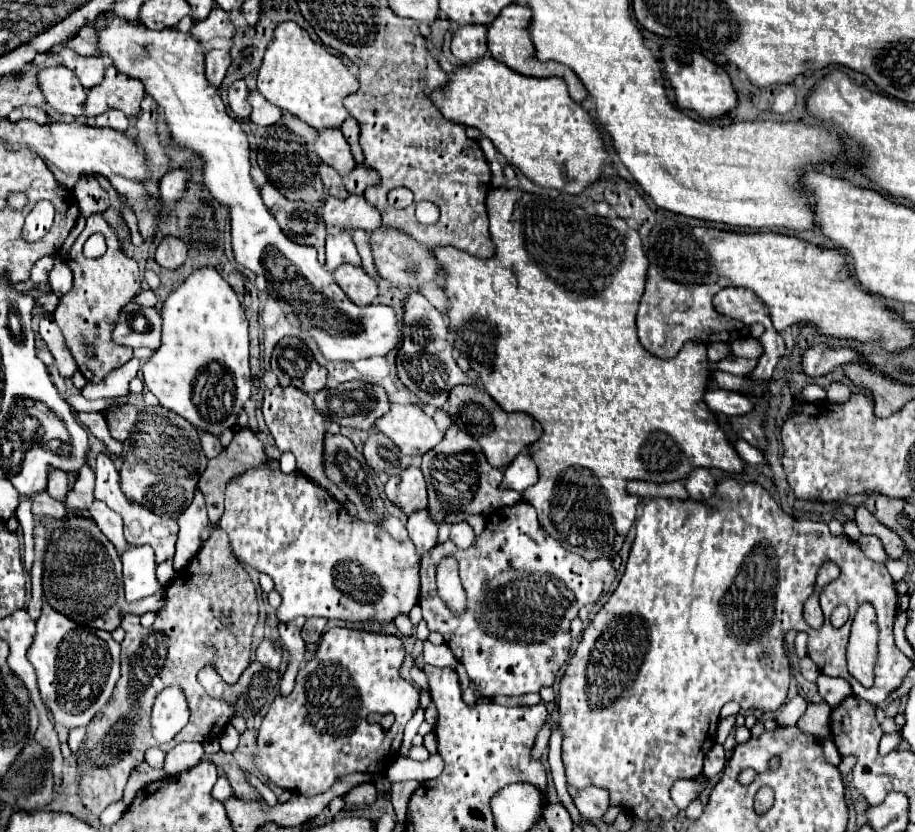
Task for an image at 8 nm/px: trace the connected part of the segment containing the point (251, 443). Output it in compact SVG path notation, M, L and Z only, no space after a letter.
M240 429L240 431L234 435L234 439L230 441L230 445L224 447L224 449L220 451L220 455L216 455L214 459L208 461L206 471L200 475L198 489L204 493L206 507L208 507L208 517L210 517L212 523L218 523L218 519L220 519L220 515L222 515L222 511L224 511L224 487L226 487L226 483L228 483L234 475L238 475L238 473L242 473L244 469L248 469L248 467L252 467L252 465L258 465L258 463L262 463L262 461L266 461L264 445L258 441L258 437L256 437L250 429Z

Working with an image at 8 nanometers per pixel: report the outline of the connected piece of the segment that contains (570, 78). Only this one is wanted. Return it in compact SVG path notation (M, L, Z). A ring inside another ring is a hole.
M508 5L500 11L500 15L488 25L488 51L492 53L494 59L506 63L510 69L514 69L516 73L522 73L522 75L528 75L528 77L560 77L566 81L568 85L568 91L570 91L570 97L580 103L584 101L586 97L586 87L580 83L580 79L576 77L576 73L566 67L566 65L560 65L556 61L538 61L536 55L534 55L534 45L532 41L528 39L528 33L526 33L526 25L530 21L530 9L528 7L522 7L522 5Z

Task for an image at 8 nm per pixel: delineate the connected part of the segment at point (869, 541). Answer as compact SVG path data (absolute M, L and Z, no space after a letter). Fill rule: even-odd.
M860 537L856 543L858 543L860 551L868 559L876 559L876 563L882 563L882 565L888 563L888 553L884 551L884 545L880 543L880 539L876 539L876 537Z

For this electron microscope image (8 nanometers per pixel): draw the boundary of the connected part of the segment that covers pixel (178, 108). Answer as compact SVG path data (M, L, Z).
M110 17L104 29L96 29L96 47L100 55L108 57L122 73L144 83L146 95L162 109L174 143L202 159L204 185L216 201L230 211L236 263L266 279L268 293L282 309L296 317L302 329L312 329L320 353L328 361L354 363L358 359L386 355L394 349L402 335L394 311L386 305L356 307L338 287L332 273L318 263L316 249L290 241L264 205L260 189L250 175L248 137L238 121L226 113L220 91L208 85L200 43L190 33L180 33L174 27L152 31L140 21Z

